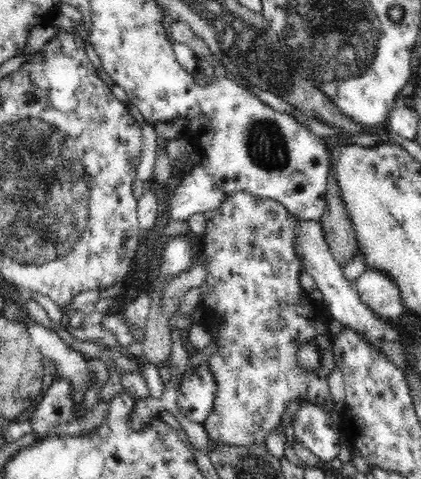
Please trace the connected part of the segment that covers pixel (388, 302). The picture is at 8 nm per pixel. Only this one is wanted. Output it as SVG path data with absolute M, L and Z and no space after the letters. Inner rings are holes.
M365 269L355 280L355 293L371 312L385 321L399 321L403 314L399 285L379 269Z

